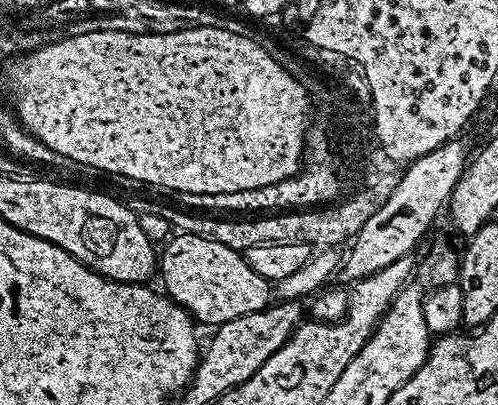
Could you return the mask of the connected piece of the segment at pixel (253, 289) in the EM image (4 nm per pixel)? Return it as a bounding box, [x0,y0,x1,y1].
[158,233,273,325]

